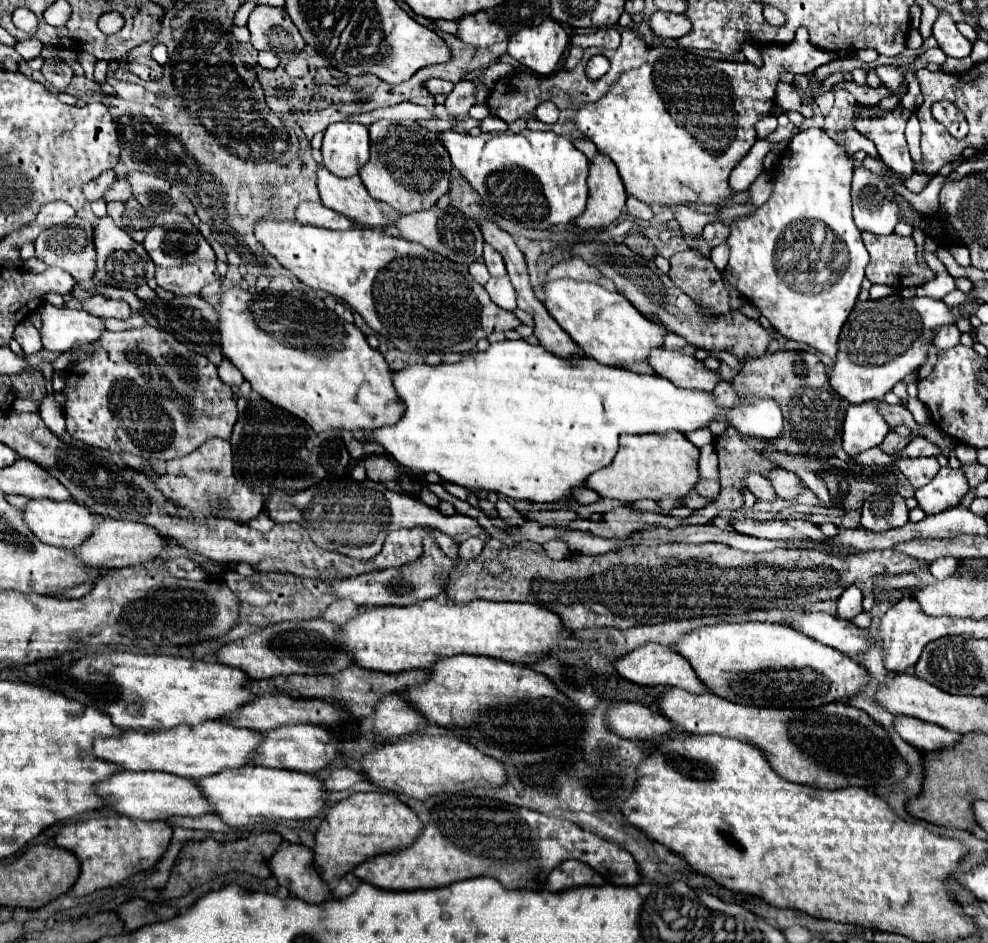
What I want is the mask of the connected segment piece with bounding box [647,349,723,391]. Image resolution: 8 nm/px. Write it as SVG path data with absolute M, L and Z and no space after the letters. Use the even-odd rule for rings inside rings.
M653 349L647 363L661 377L673 381L677 387L683 387L683 389L713 391L715 385L723 381L719 371L707 369L693 355L685 355L685 353L675 353L675 351L667 351L667 349Z

